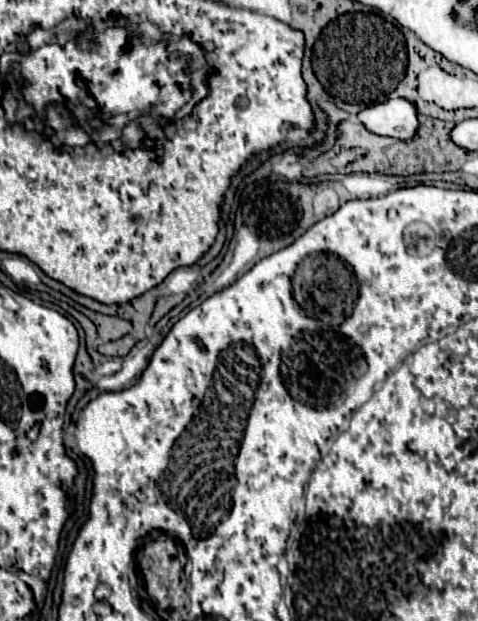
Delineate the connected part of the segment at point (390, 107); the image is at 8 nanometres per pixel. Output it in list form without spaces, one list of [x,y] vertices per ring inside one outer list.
[[[394,98],[362,110],[360,122],[374,134],[410,140],[418,132],[418,110],[414,102]]]

